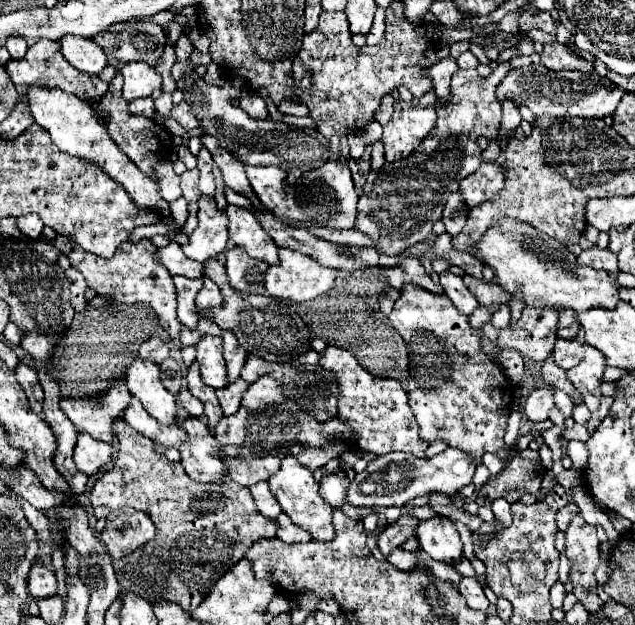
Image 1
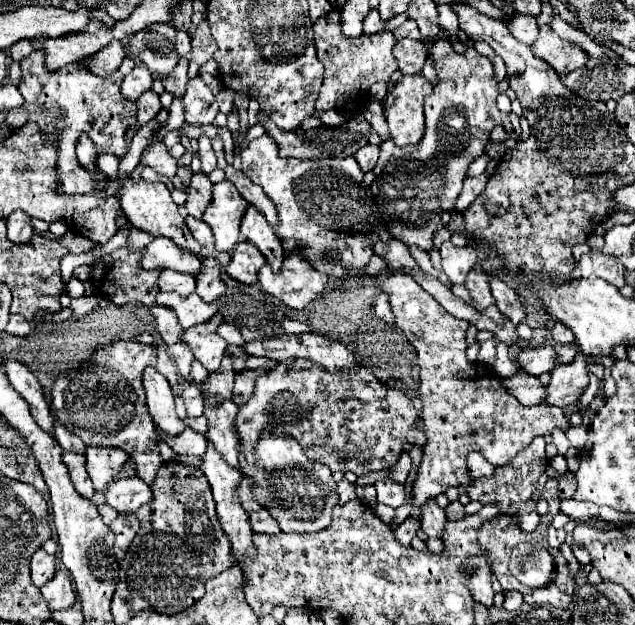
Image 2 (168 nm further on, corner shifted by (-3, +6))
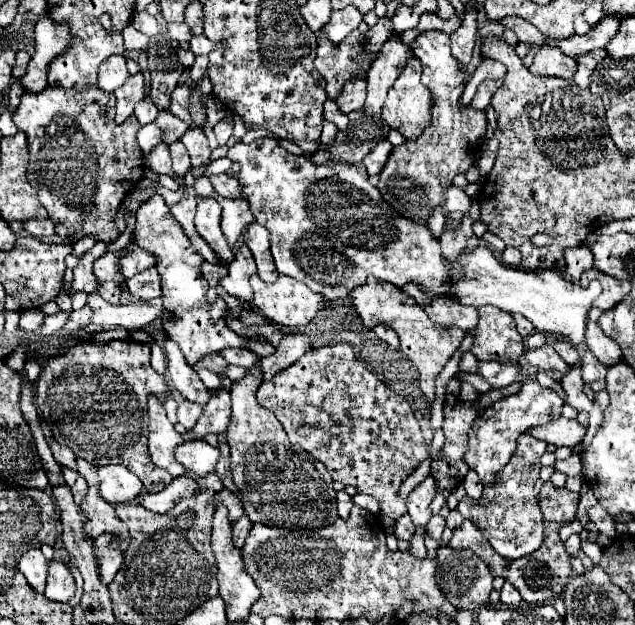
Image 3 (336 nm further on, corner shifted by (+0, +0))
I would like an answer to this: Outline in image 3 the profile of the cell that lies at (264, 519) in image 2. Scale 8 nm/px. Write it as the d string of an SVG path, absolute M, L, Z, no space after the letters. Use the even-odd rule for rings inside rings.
M245 515L239 521L233 523L233 541L235 541L237 547L243 547L245 539L247 539L247 533L251 531L251 527L253 527L253 523Z

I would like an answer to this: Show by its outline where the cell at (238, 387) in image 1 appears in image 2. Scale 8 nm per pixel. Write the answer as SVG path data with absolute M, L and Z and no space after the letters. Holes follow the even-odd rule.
M242 371L236 375L236 383L234 383L234 395L232 401L236 405L244 405L250 395L254 393L254 385L256 385L256 377L252 377L252 371Z

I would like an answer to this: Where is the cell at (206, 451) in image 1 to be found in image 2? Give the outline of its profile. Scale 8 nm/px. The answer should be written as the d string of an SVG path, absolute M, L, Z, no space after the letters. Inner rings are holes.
M208 443L208 453L202 457L202 467L204 475L208 477L208 483L212 487L214 493L214 501L216 501L216 515L220 521L220 527L224 529L224 533L228 535L230 543L232 543L232 557L234 561L240 561L242 557L254 557L256 555L256 547L252 543L252 527L248 525L248 511L244 511L240 507L238 501L238 483L242 481L242 473L236 467L230 467L226 461L222 461L220 453L216 453L216 449L212 447L212 443Z

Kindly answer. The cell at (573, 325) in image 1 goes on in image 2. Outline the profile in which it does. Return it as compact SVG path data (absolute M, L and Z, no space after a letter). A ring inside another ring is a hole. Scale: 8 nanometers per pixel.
M556 321L554 323L554 329L552 329L552 337L554 337L554 341L556 343L560 343L560 345L568 345L568 343L574 343L574 337L572 337L572 331L564 325L564 323L560 323L560 321Z

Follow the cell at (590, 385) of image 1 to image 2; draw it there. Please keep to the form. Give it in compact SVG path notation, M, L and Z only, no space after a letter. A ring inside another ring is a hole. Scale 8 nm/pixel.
M578 353L570 365L560 365L554 369L550 383L546 385L544 405L568 407L574 405L584 389L588 387L588 357Z

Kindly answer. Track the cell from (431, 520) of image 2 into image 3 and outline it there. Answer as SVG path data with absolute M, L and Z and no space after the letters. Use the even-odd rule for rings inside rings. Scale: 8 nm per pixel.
M429 475L425 481L421 481L413 491L411 495L407 497L407 509L409 509L409 515L413 519L413 525L415 527L427 527L429 519L431 519L431 501L437 493L437 487L435 487L435 481L433 477Z

